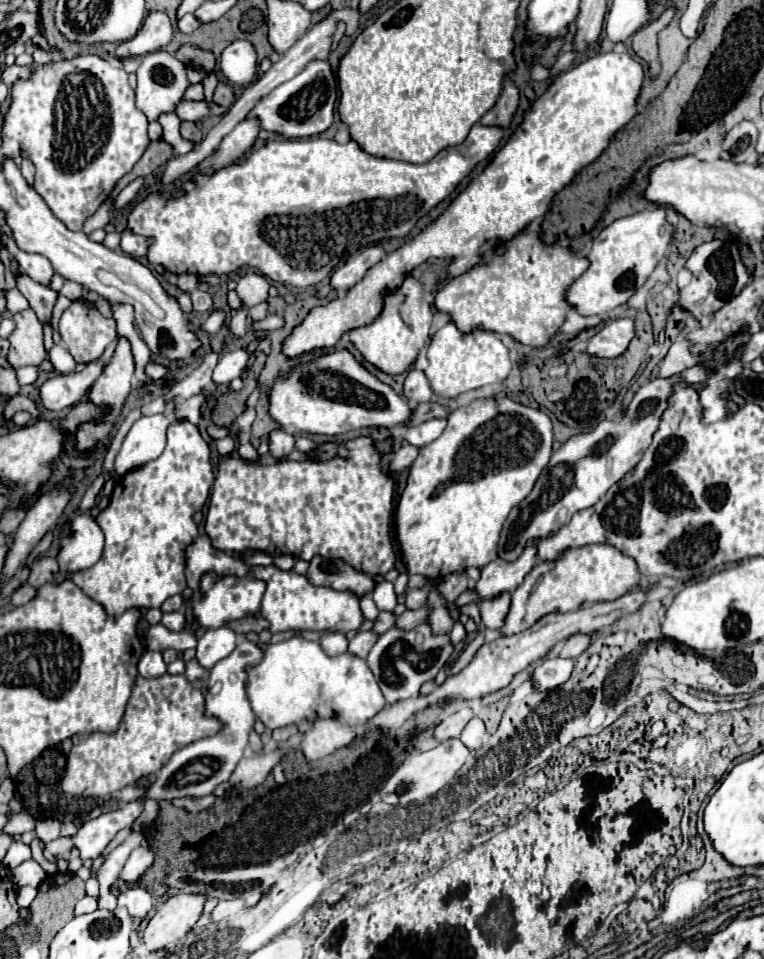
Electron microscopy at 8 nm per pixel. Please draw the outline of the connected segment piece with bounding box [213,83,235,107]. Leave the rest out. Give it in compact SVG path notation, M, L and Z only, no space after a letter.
M221 83L221 95L215 95L213 101L215 101L217 105L221 105L221 107L229 107L229 105L235 101L231 87L225 85L225 83Z

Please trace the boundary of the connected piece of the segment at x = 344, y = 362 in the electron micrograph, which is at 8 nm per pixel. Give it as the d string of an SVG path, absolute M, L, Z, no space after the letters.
M335 351L321 355L311 363L297 365L287 379L275 381L269 397L269 413L285 427L333 437L363 427L391 429L397 425L409 425L413 409L407 399L395 395L389 385L381 383L359 365L349 351Z

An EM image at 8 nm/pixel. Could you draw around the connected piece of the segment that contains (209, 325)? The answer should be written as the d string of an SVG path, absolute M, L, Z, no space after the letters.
M213 311L213 313L205 319L205 323L201 325L201 329L211 335L215 335L215 333L223 327L223 323L225 323L225 313L223 313L223 311Z

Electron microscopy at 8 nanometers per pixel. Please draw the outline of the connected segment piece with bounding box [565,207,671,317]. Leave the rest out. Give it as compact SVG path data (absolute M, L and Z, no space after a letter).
M661 207L613 221L593 239L593 247L587 253L589 267L569 285L565 293L567 303L583 317L609 315L645 285L657 263L663 259L669 241L671 227L665 221L665 211Z

